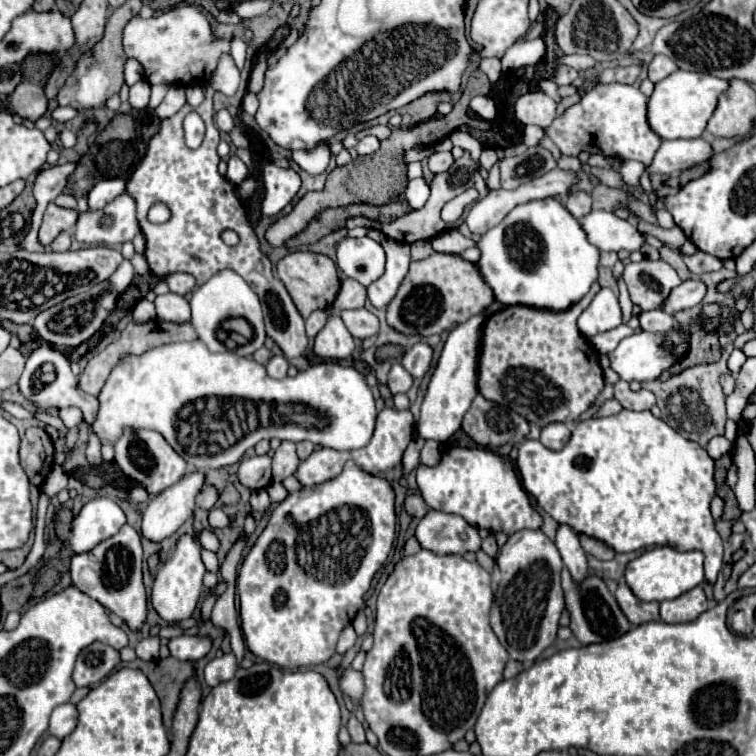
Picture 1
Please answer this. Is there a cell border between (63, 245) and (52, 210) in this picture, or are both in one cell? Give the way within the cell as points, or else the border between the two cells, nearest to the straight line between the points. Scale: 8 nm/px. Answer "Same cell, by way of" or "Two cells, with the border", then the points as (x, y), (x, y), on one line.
Two cells, with the border (49, 249), (50, 244), (55, 240), (55, 237), (57, 237), (57, 235), (61, 233), (61, 231), (70, 231), (71, 233), (73, 233)

